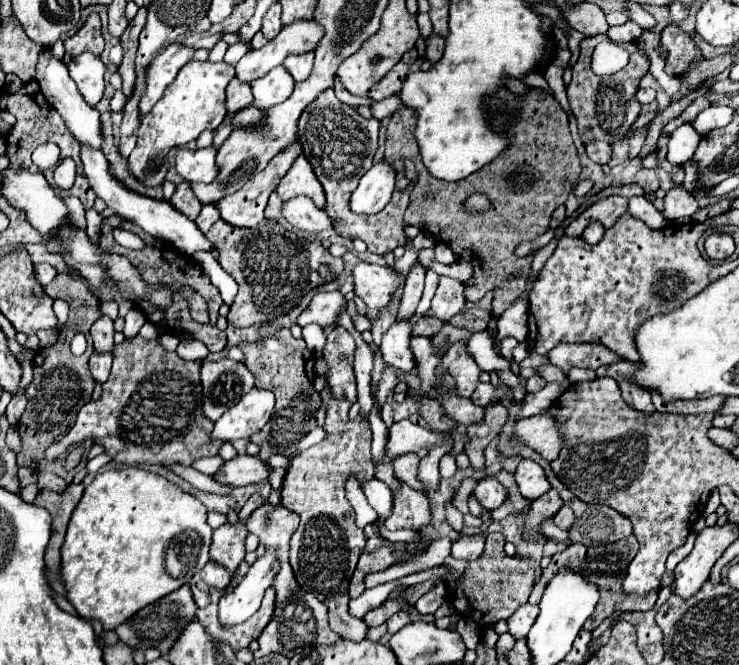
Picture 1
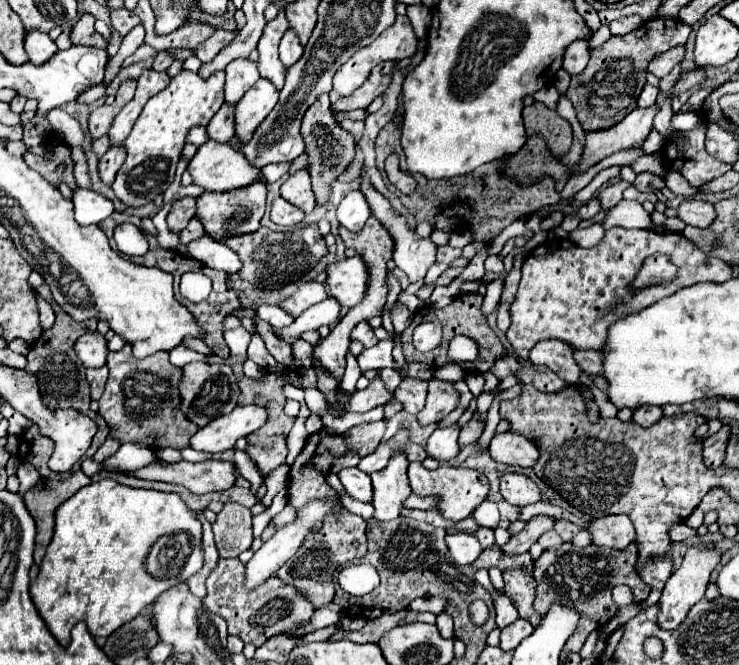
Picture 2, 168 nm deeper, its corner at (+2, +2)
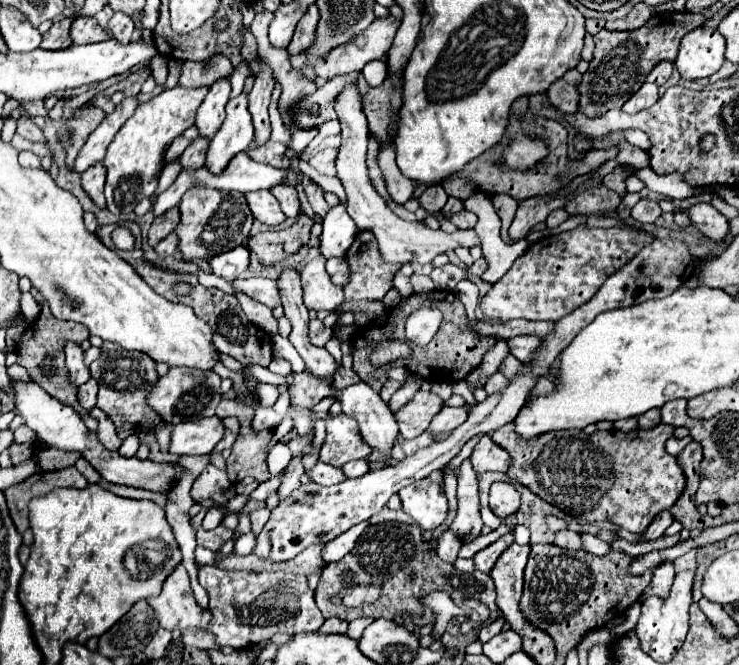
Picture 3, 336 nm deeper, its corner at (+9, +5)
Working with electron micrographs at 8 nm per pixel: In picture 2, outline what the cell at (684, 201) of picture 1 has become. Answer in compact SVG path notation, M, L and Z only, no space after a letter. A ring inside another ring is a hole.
M682 200L678 206L678 218L698 228L706 228L708 224L712 224L714 216L714 206L702 200Z

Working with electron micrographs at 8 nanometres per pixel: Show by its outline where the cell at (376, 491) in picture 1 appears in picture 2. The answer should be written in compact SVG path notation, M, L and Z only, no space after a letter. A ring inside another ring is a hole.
M344 468L342 472L338 472L338 478L352 498L362 502L372 502L374 496L372 480L368 474L360 472L360 468Z

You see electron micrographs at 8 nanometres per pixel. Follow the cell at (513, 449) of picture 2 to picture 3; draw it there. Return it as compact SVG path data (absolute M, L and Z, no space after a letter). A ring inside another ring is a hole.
M483 435L479 439L479 443L473 447L471 465L473 465L475 473L505 471L509 467L509 455L505 453L505 449L495 445L489 435Z

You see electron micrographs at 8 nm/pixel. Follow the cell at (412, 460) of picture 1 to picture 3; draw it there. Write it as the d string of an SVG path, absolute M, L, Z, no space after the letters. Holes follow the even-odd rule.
M433 471L429 477L415 481L399 491L401 509L419 525L421 531L437 529L447 517L447 497L443 493L443 473Z

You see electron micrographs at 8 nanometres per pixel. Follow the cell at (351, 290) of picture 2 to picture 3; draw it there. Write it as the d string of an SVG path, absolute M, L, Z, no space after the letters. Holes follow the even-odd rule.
M319 255L311 259L301 271L303 285L303 305L311 311L335 311L343 303L343 289L331 283L331 277L325 271L325 259Z

